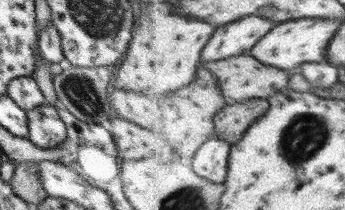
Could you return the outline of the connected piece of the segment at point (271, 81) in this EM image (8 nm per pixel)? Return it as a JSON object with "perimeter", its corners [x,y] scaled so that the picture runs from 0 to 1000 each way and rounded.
{"perimeter":[[[728,262],[670,271],[658,290],[600,290],[600,329],[635,367],[646,443],[687,486],[710,471],[786,462],[803,433],[838,419],[838,348],[739,290]]]}

